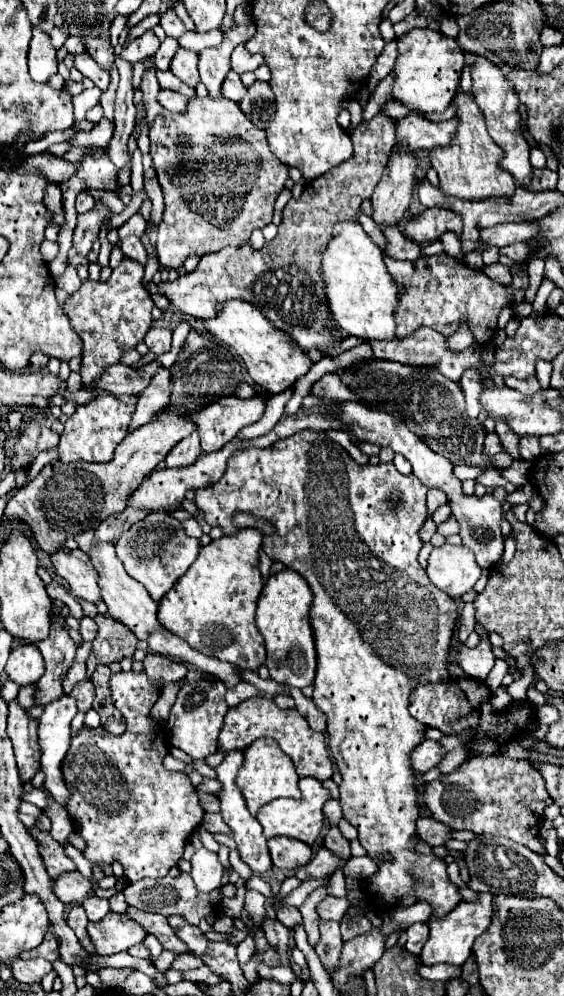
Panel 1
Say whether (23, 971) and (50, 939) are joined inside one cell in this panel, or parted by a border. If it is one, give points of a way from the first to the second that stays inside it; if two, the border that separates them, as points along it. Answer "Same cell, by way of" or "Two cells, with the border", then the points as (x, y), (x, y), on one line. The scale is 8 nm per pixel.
Two cells, with the border (20, 957), (22, 960), (27, 961), (35, 959), (44, 959), (52, 963)

